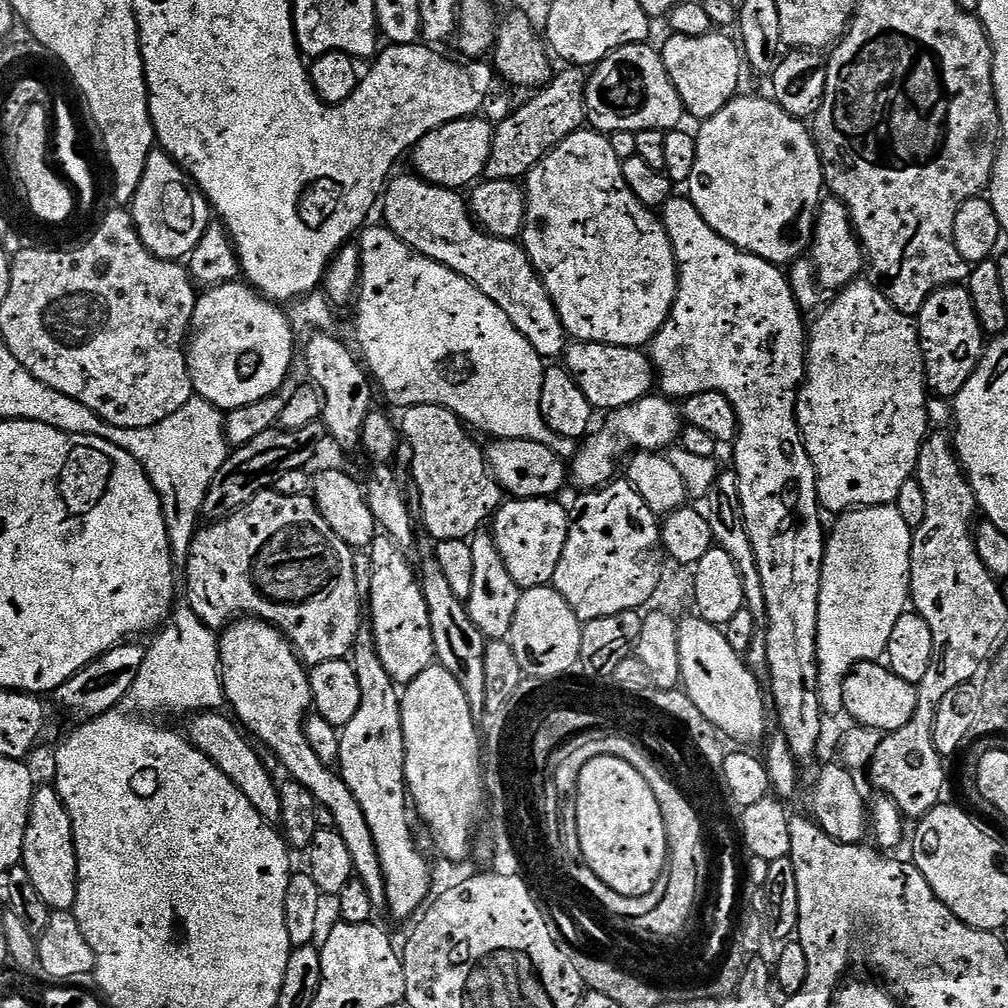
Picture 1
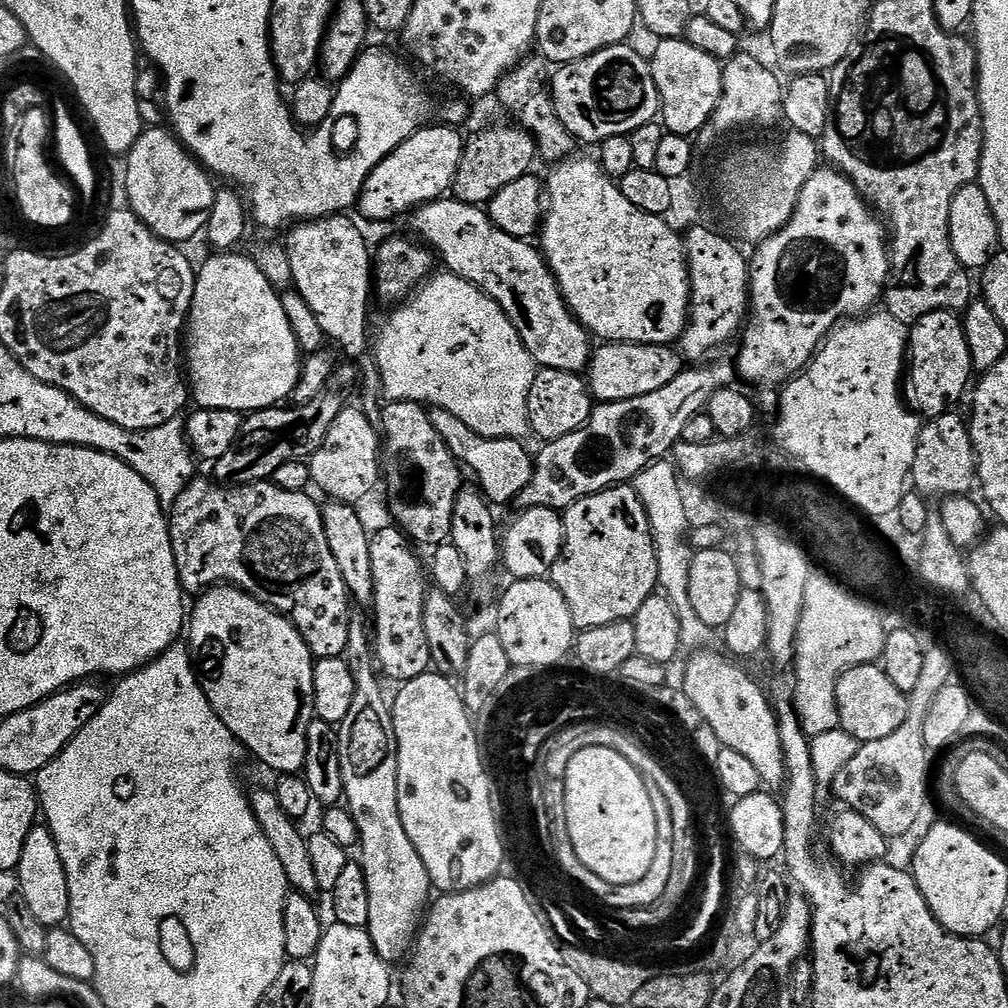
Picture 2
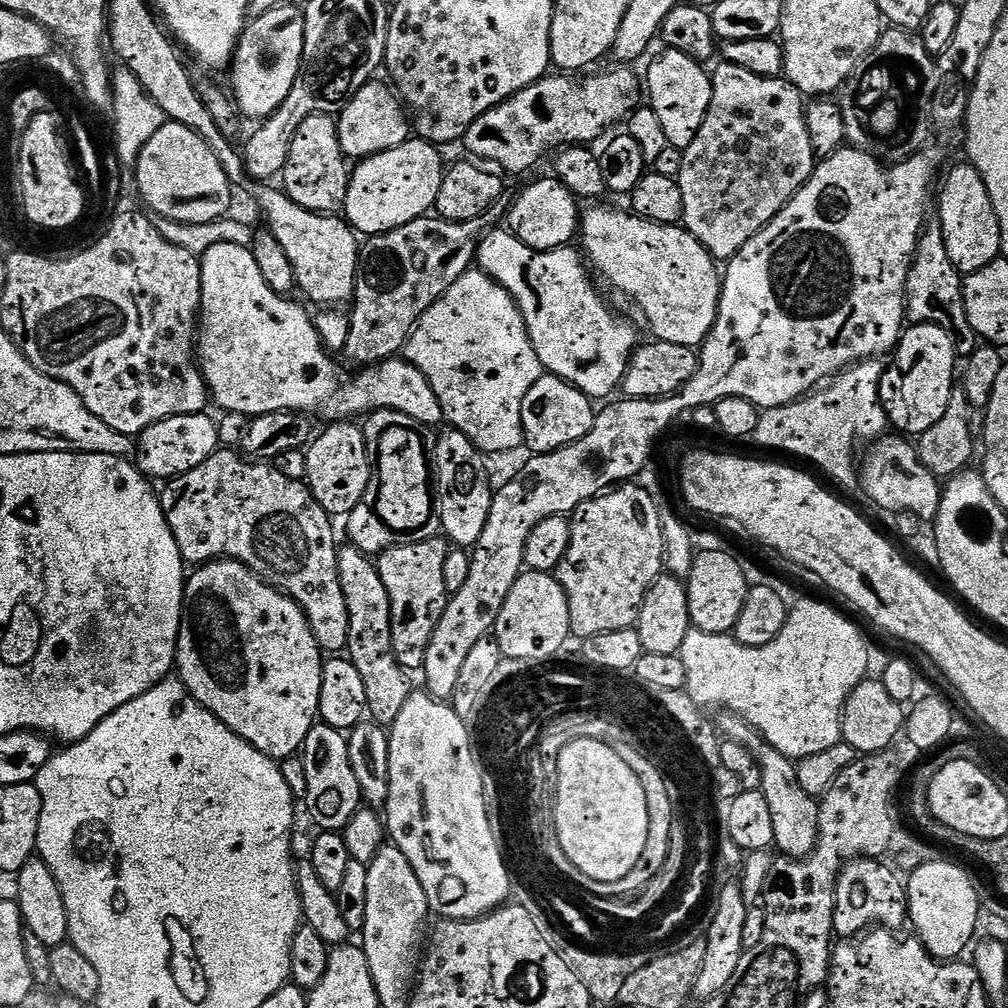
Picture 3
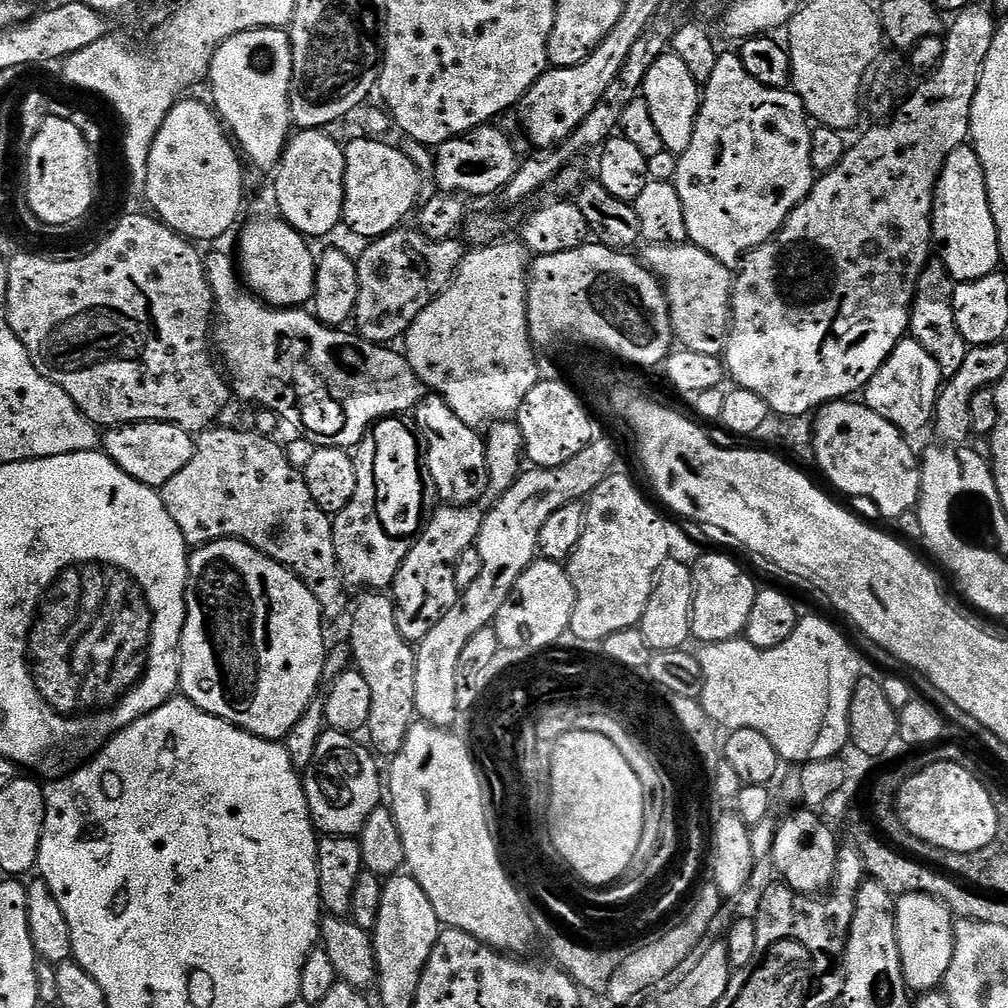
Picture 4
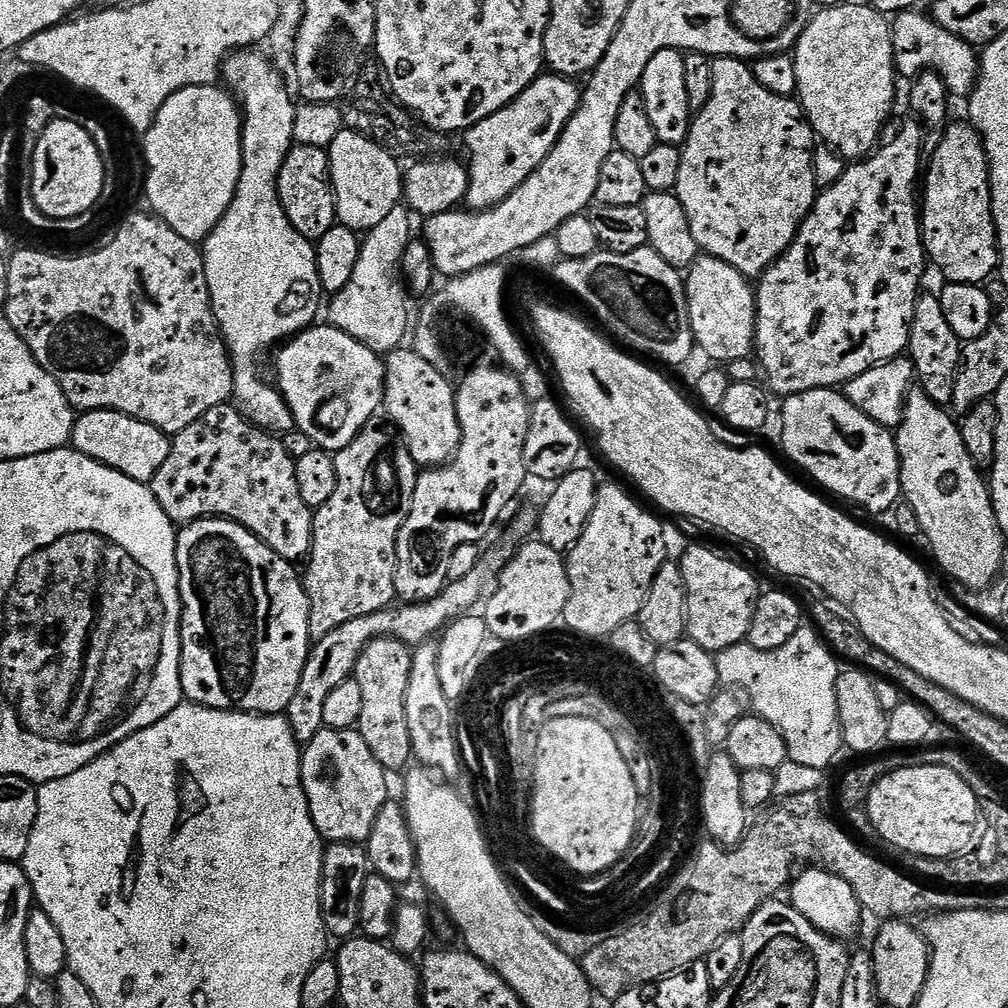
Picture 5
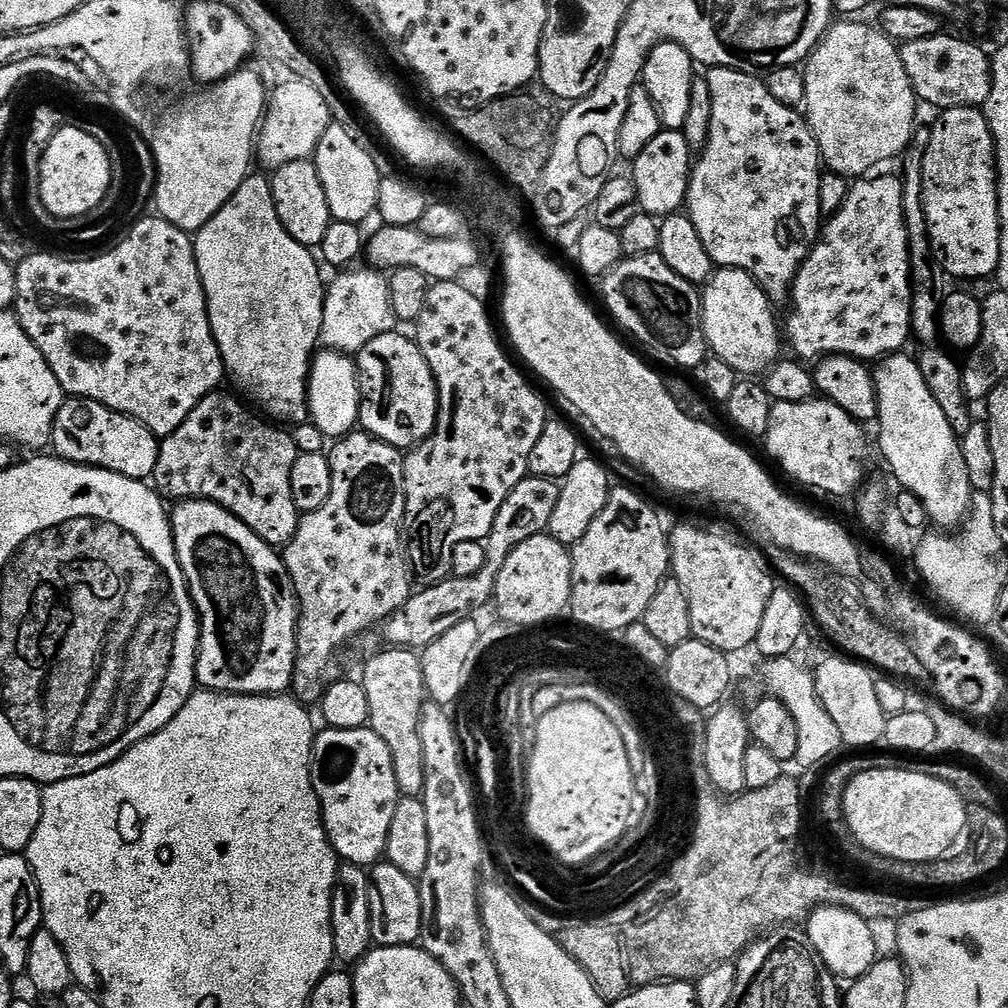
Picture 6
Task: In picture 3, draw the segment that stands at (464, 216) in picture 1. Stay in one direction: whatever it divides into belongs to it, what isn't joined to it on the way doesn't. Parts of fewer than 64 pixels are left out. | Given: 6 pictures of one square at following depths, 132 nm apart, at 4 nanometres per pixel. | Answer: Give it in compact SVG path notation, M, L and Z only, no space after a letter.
M492 230L481 240L476 251L475 263L479 271L485 272L491 280L502 285L514 298L524 319L532 348L540 359L541 369L562 378L568 384L573 384L575 388L592 397L593 401L604 402L609 399L607 396L615 388L617 391L624 383L628 361L638 347L636 328L630 321L615 316L608 309L607 302L600 297L599 290L592 285L594 276L589 265L582 259L581 253L577 249L576 253L574 249L575 247L569 246L549 252L535 252L511 232Z

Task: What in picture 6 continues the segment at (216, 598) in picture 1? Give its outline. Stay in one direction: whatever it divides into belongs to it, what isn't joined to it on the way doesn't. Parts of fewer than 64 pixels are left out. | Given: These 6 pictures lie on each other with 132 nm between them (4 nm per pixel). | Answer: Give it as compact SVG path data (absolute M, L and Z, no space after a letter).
M217 390L202 398L202 402L194 406L186 422L182 422L178 430L160 440L158 462L151 475L151 479L156 480L155 491L169 501L172 499L172 502L193 498L209 500L250 526L250 530L254 530L254 534L258 534L258 538L262 538L267 544L286 546L292 541L298 523L296 507L288 494L290 470L298 455L296 444L283 427L261 418L255 411L247 412L234 397L223 396L222 393L223 391Z

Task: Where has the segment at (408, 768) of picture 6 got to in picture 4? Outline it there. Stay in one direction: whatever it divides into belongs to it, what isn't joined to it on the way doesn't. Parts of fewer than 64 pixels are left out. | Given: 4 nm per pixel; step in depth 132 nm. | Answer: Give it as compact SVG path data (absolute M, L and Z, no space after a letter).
M368 590L352 612L352 652L350 660L355 671L366 678L370 686L370 718L366 733L372 739L371 747L381 757L391 758L402 746L408 727L416 716L414 694L414 666L416 654L413 645L402 638L396 625L396 605L391 595L380 590Z

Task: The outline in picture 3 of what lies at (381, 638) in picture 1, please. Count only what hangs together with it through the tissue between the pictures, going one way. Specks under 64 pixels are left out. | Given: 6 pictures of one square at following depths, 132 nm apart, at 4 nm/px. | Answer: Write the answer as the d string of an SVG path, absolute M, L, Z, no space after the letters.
M433 538L417 544L401 544L395 550L380 553L378 567L392 606L392 645L405 670L423 669L426 650L434 630L450 599L446 586L447 539Z

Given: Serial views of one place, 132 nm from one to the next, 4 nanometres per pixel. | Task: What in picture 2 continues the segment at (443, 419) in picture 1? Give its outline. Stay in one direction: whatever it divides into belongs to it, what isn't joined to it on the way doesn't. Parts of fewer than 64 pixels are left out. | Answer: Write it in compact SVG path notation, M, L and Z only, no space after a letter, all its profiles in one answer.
M394 400L383 405L384 430L383 435L386 437L386 443L383 445L383 454L390 454L398 457L404 462L409 469L412 468L416 473L410 476L411 484L404 496L398 496L397 499L403 498L403 505L400 507L395 523L417 545L432 544L431 546L439 546L449 539L452 535L452 519L454 518L454 502L458 498L462 481L460 481L460 471L462 465L452 456L450 450L446 446L446 442L442 440L438 434L438 430L434 428L434 422L428 417L429 409L422 404L414 402L406 402L405 400Z

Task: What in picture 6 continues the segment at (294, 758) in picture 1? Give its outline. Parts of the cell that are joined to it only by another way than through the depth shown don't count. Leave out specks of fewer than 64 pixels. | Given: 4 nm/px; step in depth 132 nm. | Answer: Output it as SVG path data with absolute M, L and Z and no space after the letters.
M190 499L175 505L171 509L172 541L176 547L176 557L188 585L188 597L200 622L200 645L196 647L196 683L201 689L210 692L222 692L234 696L279 696L287 693L292 686L292 671L296 665L296 621L298 616L297 602L284 568L281 553L271 544L267 544L250 526L246 526L234 514L230 514L222 506L212 504L209 500Z

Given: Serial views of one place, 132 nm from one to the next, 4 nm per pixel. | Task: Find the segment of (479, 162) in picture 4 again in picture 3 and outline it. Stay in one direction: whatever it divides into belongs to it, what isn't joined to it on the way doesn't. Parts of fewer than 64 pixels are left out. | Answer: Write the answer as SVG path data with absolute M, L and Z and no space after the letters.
M616 67L620 68L577 76L545 75L543 80L526 86L498 107L479 116L462 138L462 145L469 152L465 153L477 161L497 164L492 165L497 169L528 172L548 151L551 153L561 146L591 145L591 140L598 139L603 132L611 133L615 124L623 125L642 104L641 77L639 80L628 69L631 67Z

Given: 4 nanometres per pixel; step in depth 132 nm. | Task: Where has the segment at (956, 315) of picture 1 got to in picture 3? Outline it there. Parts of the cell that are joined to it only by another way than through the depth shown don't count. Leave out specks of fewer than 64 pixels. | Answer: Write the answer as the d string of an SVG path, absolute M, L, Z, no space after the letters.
M912 324L905 327L900 341L896 343L884 369L884 377L880 383L880 401L884 412L888 415L888 423L897 433L907 434L912 438L919 436L930 426L934 426L946 414L946 406L950 406L950 398L958 388L958 357L952 335L933 324Z

